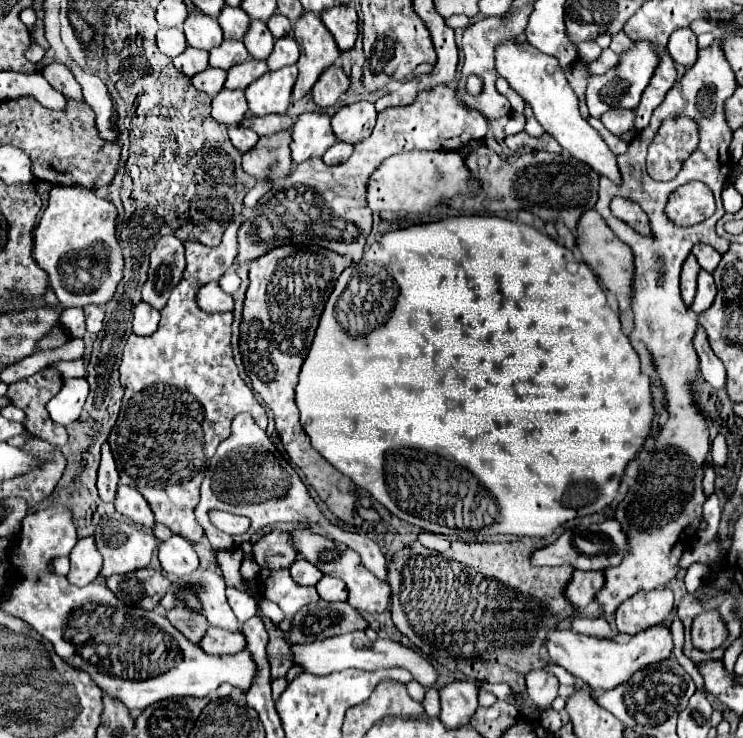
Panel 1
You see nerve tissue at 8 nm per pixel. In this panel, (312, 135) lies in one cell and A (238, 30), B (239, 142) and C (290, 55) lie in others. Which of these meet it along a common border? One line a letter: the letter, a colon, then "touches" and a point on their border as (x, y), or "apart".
A: apart
B: apart
C: apart

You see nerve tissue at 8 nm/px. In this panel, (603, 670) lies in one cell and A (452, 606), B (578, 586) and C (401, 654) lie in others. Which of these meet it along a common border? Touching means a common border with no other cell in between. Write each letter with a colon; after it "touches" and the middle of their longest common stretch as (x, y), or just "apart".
A: touches (548, 632)
B: apart
C: apart

